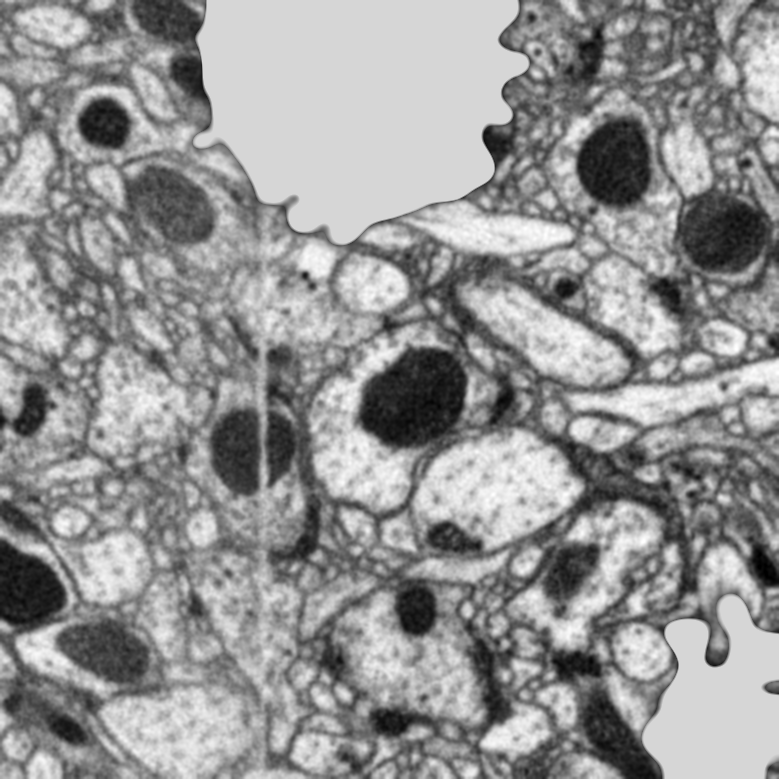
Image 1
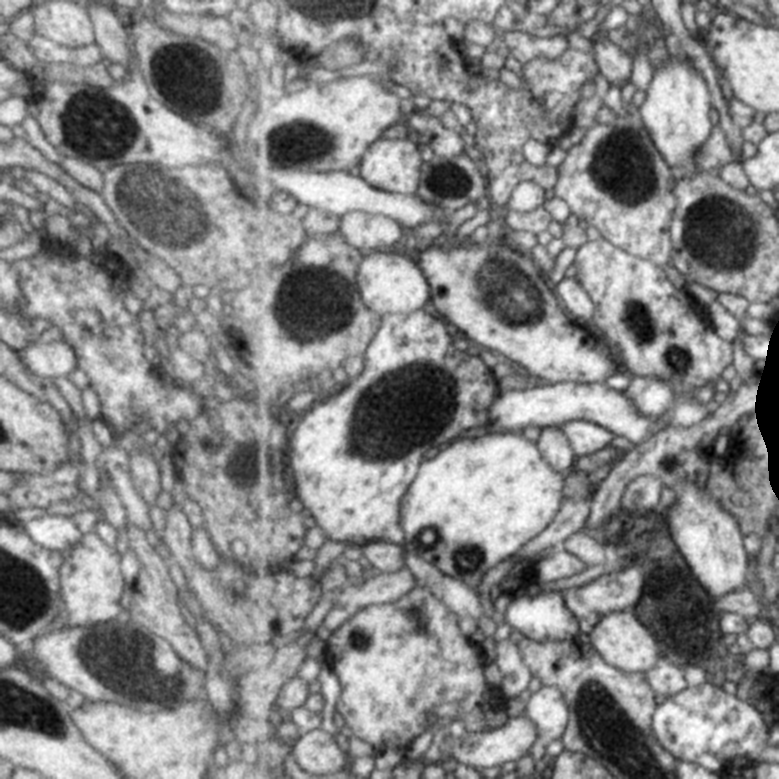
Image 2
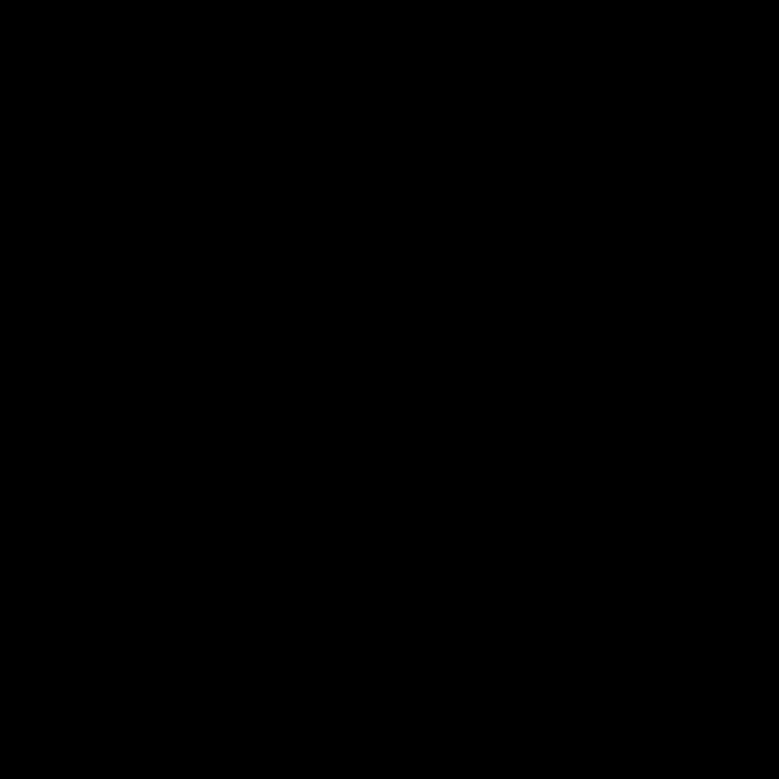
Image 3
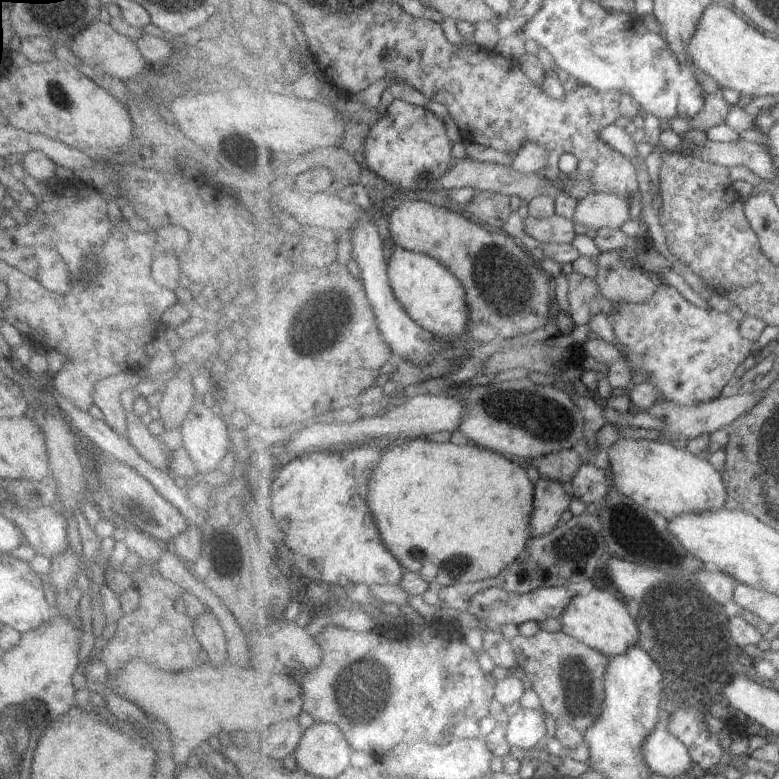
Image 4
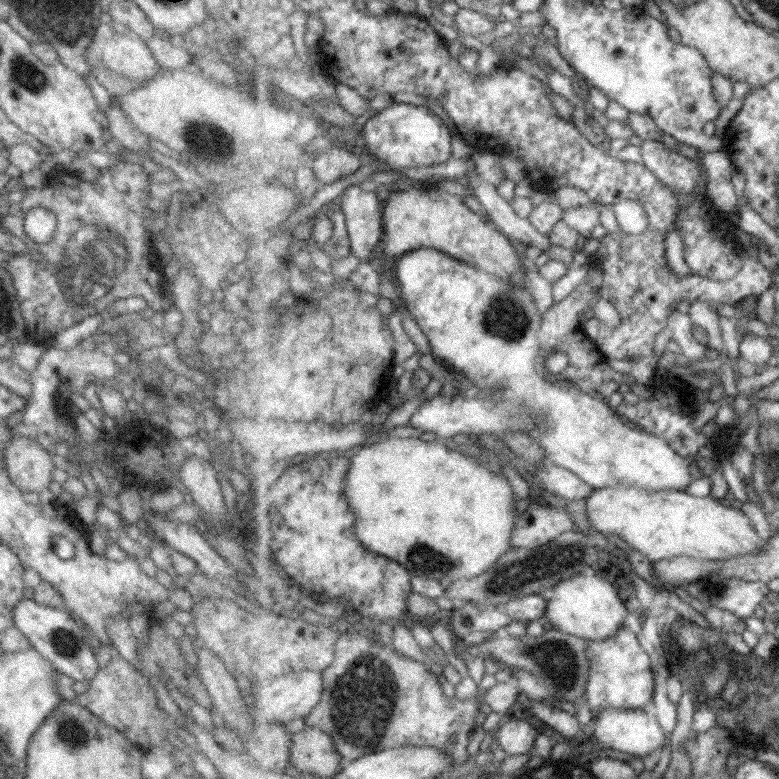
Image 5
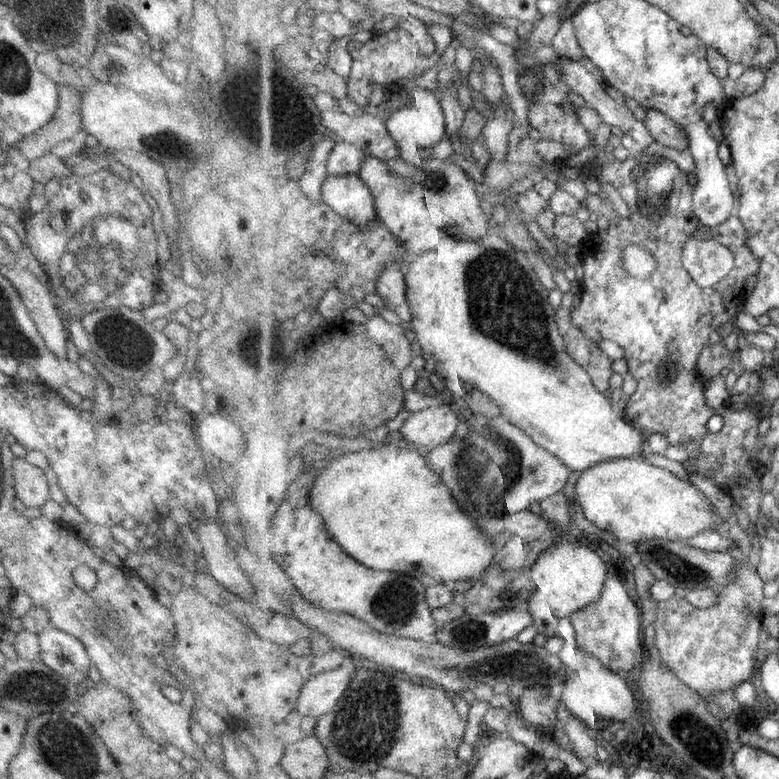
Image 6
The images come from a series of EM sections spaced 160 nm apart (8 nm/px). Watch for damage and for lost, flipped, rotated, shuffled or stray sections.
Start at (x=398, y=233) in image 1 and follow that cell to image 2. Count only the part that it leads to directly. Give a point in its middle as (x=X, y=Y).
(x=369, y=233)

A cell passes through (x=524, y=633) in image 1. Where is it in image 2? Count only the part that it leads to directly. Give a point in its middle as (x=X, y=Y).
(x=611, y=712)

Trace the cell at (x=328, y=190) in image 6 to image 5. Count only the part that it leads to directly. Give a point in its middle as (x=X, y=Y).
(x=364, y=219)

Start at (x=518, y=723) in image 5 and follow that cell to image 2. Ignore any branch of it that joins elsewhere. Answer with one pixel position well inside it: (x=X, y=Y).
(x=548, y=707)

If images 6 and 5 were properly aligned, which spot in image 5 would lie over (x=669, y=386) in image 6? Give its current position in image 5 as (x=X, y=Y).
(x=672, y=397)

